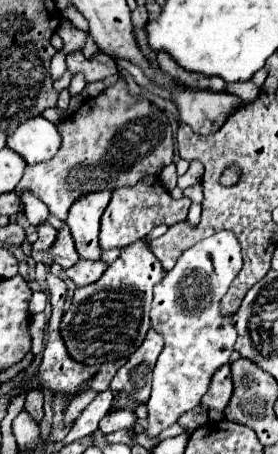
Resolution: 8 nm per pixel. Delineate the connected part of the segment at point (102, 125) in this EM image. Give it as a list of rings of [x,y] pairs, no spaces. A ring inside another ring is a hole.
[[[120,79],[97,97],[84,101],[70,119],[58,123],[62,135],[58,155],[50,161],[28,167],[16,187],[16,195],[22,199],[22,193],[30,191],[48,205],[54,217],[66,219],[68,207],[78,199],[78,195],[86,195],[94,189],[118,189],[122,185],[132,185],[144,171],[158,175],[172,163],[174,157],[172,129],[166,113],[162,113],[162,119],[156,121],[148,117],[152,117],[152,103],[140,95],[130,95],[126,81]],[[142,119],[148,119],[150,123],[138,123]]]

